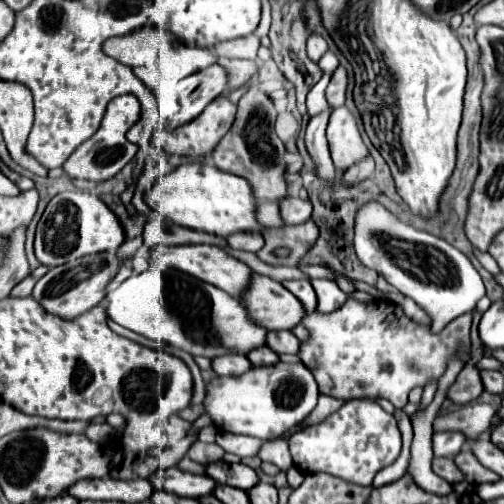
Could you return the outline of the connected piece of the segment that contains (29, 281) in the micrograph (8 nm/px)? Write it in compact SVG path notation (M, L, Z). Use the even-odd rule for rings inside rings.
M27 276L25 280L21 280L21 282L11 290L11 294L13 294L13 296L29 296L31 290L33 290L33 286L35 286L35 282L37 282L35 276Z

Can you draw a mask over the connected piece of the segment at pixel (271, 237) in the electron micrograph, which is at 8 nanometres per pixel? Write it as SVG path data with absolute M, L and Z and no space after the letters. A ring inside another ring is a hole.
M307 220L305 224L297 224L297 226L265 228L263 238L265 238L265 246L257 252L259 260L271 266L297 266L297 262L303 260L303 256L313 248L317 240L317 224L313 220ZM279 246L291 248L291 254L287 258L277 258L273 250Z

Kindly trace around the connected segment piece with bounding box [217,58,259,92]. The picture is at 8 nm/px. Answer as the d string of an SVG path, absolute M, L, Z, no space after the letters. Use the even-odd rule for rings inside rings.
M221 58L221 62L217 62L227 74L229 74L229 78L231 78L231 84L227 86L227 92L229 90L235 90L235 88L239 88L239 86L243 86L245 82L249 82L255 74L257 74L257 70L259 70L259 66L253 62L253 60L231 60L231 58Z

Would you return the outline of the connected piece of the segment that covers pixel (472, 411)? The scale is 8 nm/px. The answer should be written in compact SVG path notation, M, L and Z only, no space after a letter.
M467 404L459 410L439 414L433 422L433 432L457 430L465 434L465 438L479 438L491 428L491 418L495 416L495 408L489 404Z

